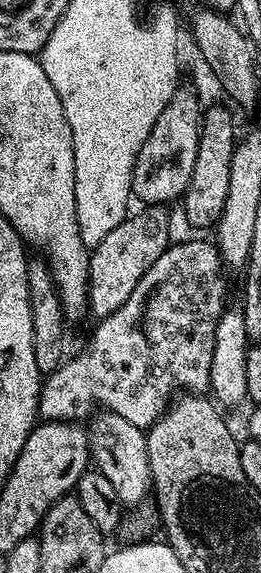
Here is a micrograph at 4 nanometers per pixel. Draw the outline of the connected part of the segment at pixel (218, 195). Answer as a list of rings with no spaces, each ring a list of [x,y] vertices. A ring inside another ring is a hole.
[[[207,105],[200,119],[196,168],[192,170],[190,187],[184,195],[186,218],[192,225],[213,227],[224,212],[224,200],[228,200],[228,179],[232,177],[230,165],[235,145],[233,116],[222,106]]]

